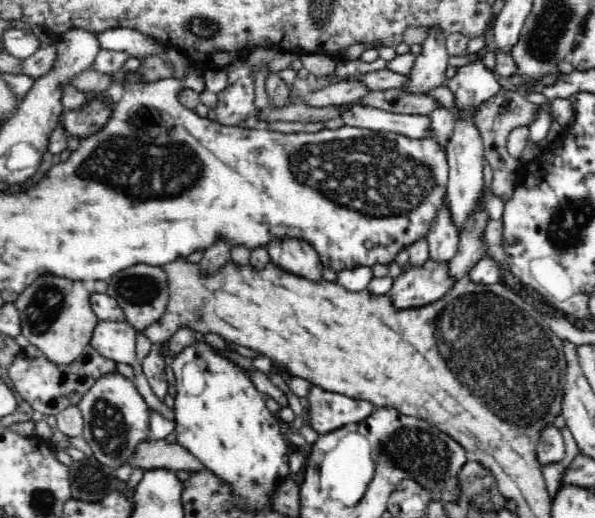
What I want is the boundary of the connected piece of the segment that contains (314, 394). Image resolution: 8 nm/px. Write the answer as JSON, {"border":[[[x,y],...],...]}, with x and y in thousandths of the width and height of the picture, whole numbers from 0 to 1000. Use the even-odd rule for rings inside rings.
{"border":[[[534,745],[521,753],[516,768],[524,799],[523,820],[536,840],[561,836],[565,828],[613,811],[630,792],[622,774],[546,757]]]}

